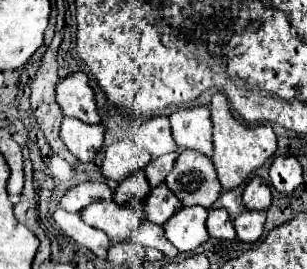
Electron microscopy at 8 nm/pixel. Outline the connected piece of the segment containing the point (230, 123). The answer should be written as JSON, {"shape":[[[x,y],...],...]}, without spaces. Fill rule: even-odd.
{"shape":[[[216,93],[212,97],[210,103],[210,113],[212,113],[212,125],[214,125],[214,155],[212,155],[212,163],[216,167],[218,179],[222,183],[224,189],[234,189],[238,187],[242,181],[246,181],[256,169],[260,169],[268,159],[272,159],[272,155],[276,153],[276,135],[272,131],[270,125],[244,125],[242,121],[238,121],[232,111],[230,105],[226,101],[226,97],[222,93]]]}

